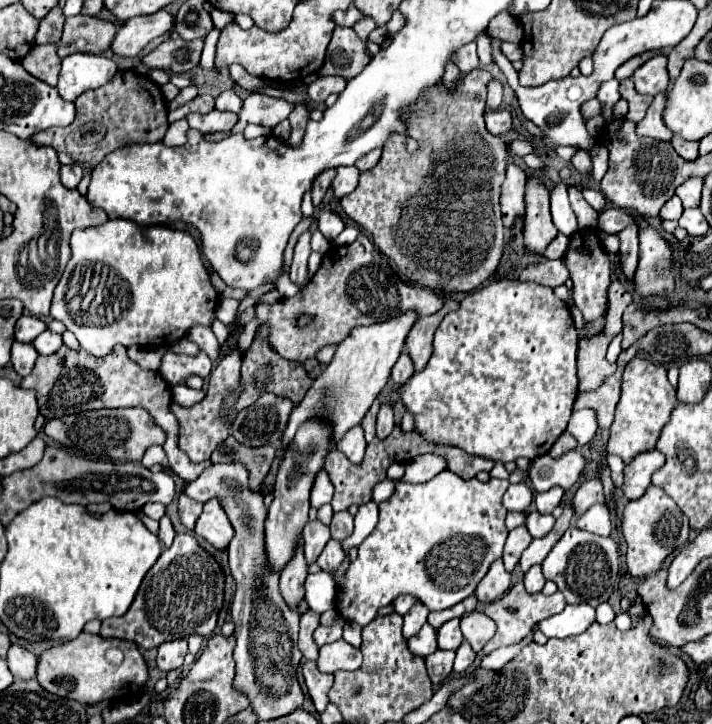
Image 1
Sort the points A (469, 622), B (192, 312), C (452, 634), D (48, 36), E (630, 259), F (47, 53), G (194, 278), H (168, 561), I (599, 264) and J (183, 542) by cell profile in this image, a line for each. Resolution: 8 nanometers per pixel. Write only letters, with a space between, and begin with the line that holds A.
A
B G
C
D
E
F
H J
I

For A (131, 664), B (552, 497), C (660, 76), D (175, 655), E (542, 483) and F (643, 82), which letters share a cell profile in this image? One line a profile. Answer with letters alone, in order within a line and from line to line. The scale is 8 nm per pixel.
A
B
C F
D
E

